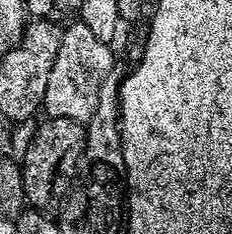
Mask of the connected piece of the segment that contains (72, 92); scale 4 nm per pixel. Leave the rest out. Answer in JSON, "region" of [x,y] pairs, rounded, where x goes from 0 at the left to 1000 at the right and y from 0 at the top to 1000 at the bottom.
{"region":[[[319,94],[263,145],[254,231],[237,231],[237,282],[220,282],[220,316],[203,329],[203,402],[185,449],[198,500],[306,504],[323,521],[366,530],[401,487],[409,453],[427,453],[427,385],[444,350],[491,303],[487,222],[466,184],[409,145],[358,98]]]}

